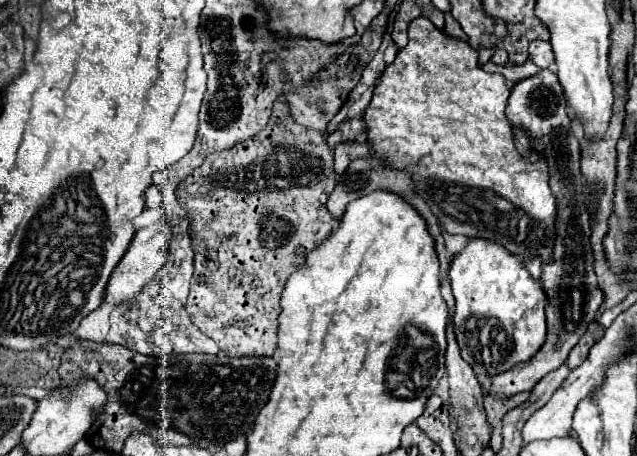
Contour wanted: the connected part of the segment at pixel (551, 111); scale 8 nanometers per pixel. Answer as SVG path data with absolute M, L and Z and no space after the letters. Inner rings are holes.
M538 70L534 76L524 78L512 86L512 94L506 108L508 118L516 126L516 148L522 150L522 156L528 160L536 160L538 154L532 150L530 140L524 136L528 132L534 138L540 138L546 144L546 160L550 164L550 188L558 202L558 218L556 218L556 246L552 264L542 266L542 288L546 292L546 322L548 334L542 348L526 362L516 364L512 370L504 374L492 376L490 386L484 390L492 394L492 398L506 400L518 392L532 390L548 372L560 368L568 352L576 346L588 324L596 318L598 308L602 304L602 290L598 288L594 274L594 258L590 248L590 216L584 204L584 180L580 172L580 144L570 130L570 118L566 114L566 98L564 90L550 70Z

